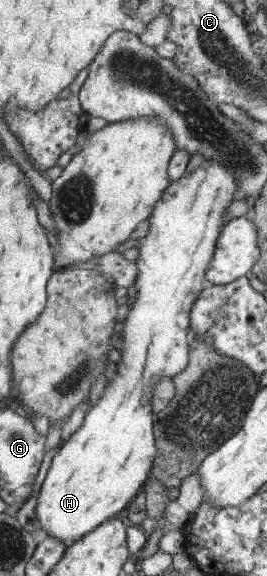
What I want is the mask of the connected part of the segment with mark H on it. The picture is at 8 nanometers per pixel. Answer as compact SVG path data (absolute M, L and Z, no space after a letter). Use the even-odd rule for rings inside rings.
M210 160L201 164L194 172L184 174L180 180L170 182L150 221L150 234L145 237L140 249L137 296L123 322L121 333L121 358L116 376L86 414L82 428L55 454L48 476L41 488L38 500L38 520L47 534L60 538L70 546L89 535L101 524L116 518L128 504L145 489L148 474L152 473L151 462L158 454L154 436L153 398L154 388L165 378L175 379L182 374L191 361L193 332L193 308L208 284L206 274L218 248L218 238L228 221L224 220L226 209L238 199L238 180L226 164Z

